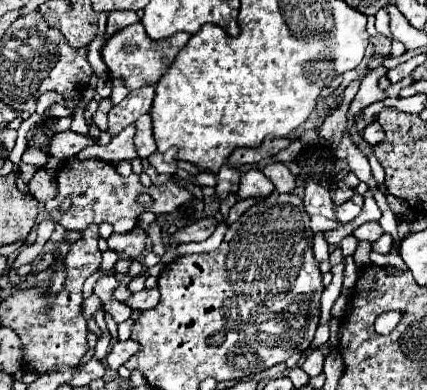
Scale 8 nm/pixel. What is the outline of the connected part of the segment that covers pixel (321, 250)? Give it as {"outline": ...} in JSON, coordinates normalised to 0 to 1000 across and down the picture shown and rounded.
{"outline":[[[756,592],[738,597],[733,644],[738,644],[738,664],[770,664],[770,623],[761,618],[761,597]]]}

